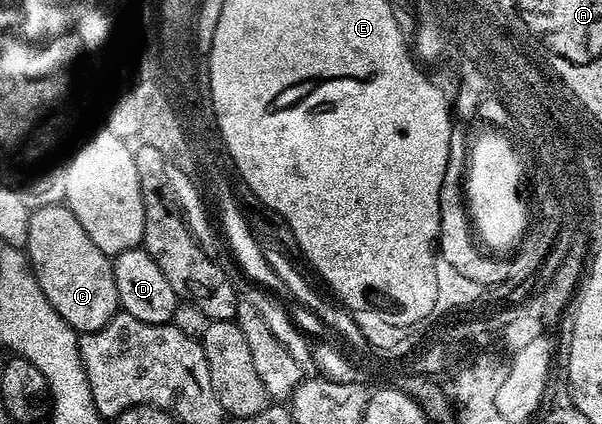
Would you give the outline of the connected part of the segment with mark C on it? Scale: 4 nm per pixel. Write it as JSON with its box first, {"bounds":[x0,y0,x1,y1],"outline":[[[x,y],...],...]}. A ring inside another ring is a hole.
{"bounds":[24,205,119,334],"outline":[[[65,205],[49,206],[31,213],[28,240],[24,250],[44,296],[50,301],[54,311],[76,332],[94,334],[97,330],[103,330],[112,321],[115,314],[119,313],[113,261],[104,252],[100,252],[100,248],[96,248],[96,244],[92,244],[88,232],[84,232],[84,228],[80,224],[80,220],[76,220],[76,216]]]}

